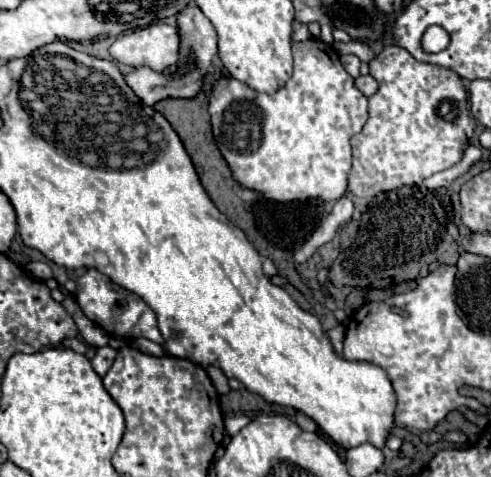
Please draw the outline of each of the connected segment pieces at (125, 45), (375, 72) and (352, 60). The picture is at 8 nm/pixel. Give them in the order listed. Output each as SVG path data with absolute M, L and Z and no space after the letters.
M156 22L118 36L118 40L110 46L110 56L132 68L148 66L162 72L178 60L178 46L180 38L176 34L176 26Z
M386 46L378 56L370 60L370 76L378 82L378 92L368 98L368 122L360 134L350 138L352 142L352 170L348 174L348 192L354 196L378 196L380 192L396 190L400 186L418 184L442 170L460 162L472 134L474 118L468 112L468 96L462 78L436 64L418 62L408 50L400 46Z
M354 54L340 56L340 60L342 60L344 70L346 70L350 76L354 76L354 78L358 78L358 76L360 76L360 60L358 60Z

